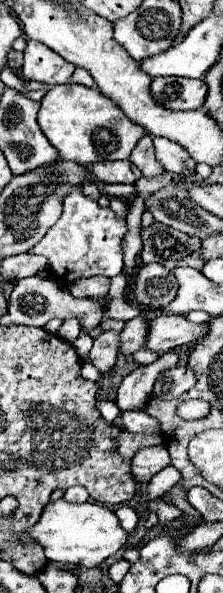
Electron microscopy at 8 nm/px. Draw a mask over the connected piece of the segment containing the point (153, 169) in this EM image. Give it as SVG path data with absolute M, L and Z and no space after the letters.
M145 132L141 136L141 142L137 142L129 160L143 172L143 176L159 176L163 172L161 164L155 158L155 150L153 150L153 142L151 142L149 132Z

